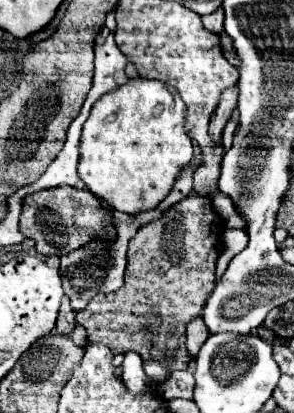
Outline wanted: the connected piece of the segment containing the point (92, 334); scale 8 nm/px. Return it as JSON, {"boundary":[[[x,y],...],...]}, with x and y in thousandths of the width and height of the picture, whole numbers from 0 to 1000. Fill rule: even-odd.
{"boundary":[[[643,472],[622,487],[595,492],[588,501],[575,501],[548,530],[500,540],[493,550],[480,550],[466,559],[466,569],[439,584],[439,608],[432,608],[432,656],[425,656],[425,685],[405,705],[378,709],[378,714],[330,714],[310,724],[310,734],[282,748],[262,753],[255,772],[269,787],[282,787],[296,797],[296,816],[310,831],[350,831],[364,835],[384,855],[432,855],[432,850],[466,850],[486,869],[548,869],[561,855],[561,811],[568,806],[595,806],[616,821],[616,840],[595,850],[595,879],[582,884],[575,898],[595,893],[636,893],[636,879],[656,869],[643,864],[636,845],[629,845],[629,787],[684,763],[684,748],[697,738],[697,724],[711,719],[711,709],[731,695],[731,632],[745,622],[738,613],[738,593],[752,588],[752,530],[745,521],[724,511],[718,482],[711,477],[677,477],[677,472]],[[466,617],[582,617],[582,627],[561,627],[561,642],[541,656],[520,656],[507,690],[486,690],[473,700],[466,690]],[[384,797],[405,797],[418,806],[432,806],[446,816],[439,831],[384,831],[378,826],[378,806]]]}

